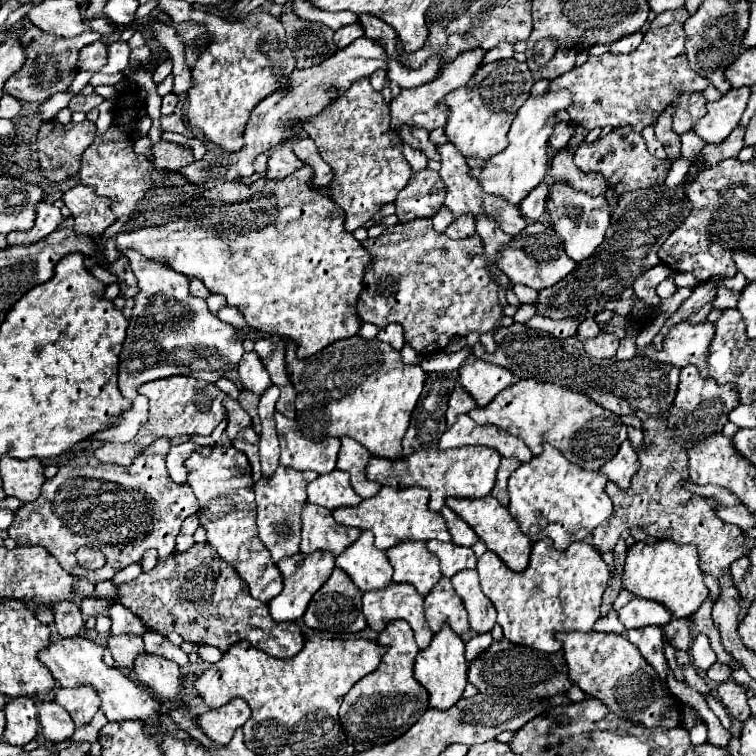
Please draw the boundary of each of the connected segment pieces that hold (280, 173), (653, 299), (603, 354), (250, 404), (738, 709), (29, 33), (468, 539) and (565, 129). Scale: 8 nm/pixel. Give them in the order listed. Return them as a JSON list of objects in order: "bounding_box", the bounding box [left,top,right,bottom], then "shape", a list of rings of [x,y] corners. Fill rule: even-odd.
[{"bounding_box":[265,142,303,180],"shape":[[[285,142],[285,144],[277,146],[275,152],[269,154],[265,178],[269,178],[269,180],[271,178],[285,178],[285,176],[289,176],[291,172],[295,172],[301,166],[303,166],[303,162],[295,158],[295,154],[291,150],[291,144]]]},{"bounding_box":[633,264,671,306],"shape":[[[657,264],[655,268],[647,270],[645,274],[641,274],[635,282],[633,282],[633,290],[637,294],[639,300],[643,300],[645,304],[651,304],[651,306],[659,306],[661,304],[661,298],[657,296],[655,288],[661,280],[669,278],[671,270],[665,266],[665,264]]]},{"bounding_box":[583,330,619,358],"shape":[[[601,330],[595,338],[587,338],[583,344],[591,358],[613,358],[619,348],[619,338],[613,338],[613,334]]]},{"bounding_box":[239,390,261,430],"shape":[[[241,390],[241,394],[239,394],[239,404],[243,406],[243,410],[251,416],[251,420],[253,420],[253,428],[255,430],[259,430],[261,428],[261,424],[259,424],[259,416],[257,416],[257,402],[259,402],[259,396],[257,394],[249,394],[247,390]]]},{"bounding_box":[717,680,751,720],"shape":[[[727,680],[719,684],[717,696],[723,702],[723,706],[729,710],[729,716],[737,720],[747,720],[751,716],[749,706],[747,706],[747,696],[745,696],[745,686],[737,684],[735,680]]]},{"bounding_box":[5,18,101,102],"shape":[[[21,18],[21,26],[23,26],[23,44],[27,46],[27,60],[23,64],[23,68],[13,74],[13,78],[9,78],[5,82],[5,92],[9,92],[11,96],[19,98],[19,100],[27,100],[27,102],[45,102],[47,98],[51,98],[57,92],[65,92],[75,76],[75,66],[77,66],[77,54],[73,50],[81,50],[83,46],[95,42],[101,38],[99,32],[93,30],[85,30],[83,34],[79,34],[77,38],[57,38],[51,34],[41,32],[37,26],[33,26],[29,22],[29,18]]]},{"bounding_box":[441,506,479,546],"shape":[[[443,506],[441,514],[443,514],[443,518],[447,522],[447,528],[449,528],[449,534],[451,534],[453,542],[457,546],[473,546],[479,540],[477,534],[469,528],[469,524],[465,524],[453,510],[449,510],[447,506]]]},{"bounding_box":[549,122,575,152],"shape":[[[559,122],[557,128],[555,128],[555,132],[553,132],[553,136],[551,136],[551,140],[549,140],[549,146],[553,148],[553,152],[565,148],[567,142],[569,142],[569,138],[571,138],[573,134],[575,134],[573,122]]]}]

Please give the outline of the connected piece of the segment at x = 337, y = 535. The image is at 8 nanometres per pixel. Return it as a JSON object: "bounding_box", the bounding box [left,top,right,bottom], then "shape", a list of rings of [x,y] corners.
{"bounding_box":[301,502,361,556],"shape":[[[309,502],[301,512],[301,524],[301,552],[305,554],[315,550],[327,550],[339,556],[351,542],[357,540],[361,532],[353,526],[337,524],[329,510]]]}

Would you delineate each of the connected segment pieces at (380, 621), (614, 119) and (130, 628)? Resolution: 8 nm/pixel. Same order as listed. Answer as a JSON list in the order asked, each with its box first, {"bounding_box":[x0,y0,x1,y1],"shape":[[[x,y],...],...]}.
[{"bounding_box":[363,582,433,648],"shape":[[[391,582],[385,588],[363,594],[363,614],[369,628],[381,632],[391,620],[407,620],[415,632],[419,648],[427,648],[433,632],[425,622],[423,598],[409,584]]]},{"bounding_box":[549,8,709,132],"shape":[[[685,8],[659,14],[649,24],[639,48],[629,54],[589,56],[585,64],[555,78],[549,90],[569,88],[573,92],[573,104],[567,112],[575,124],[587,130],[597,126],[631,126],[635,132],[641,132],[645,126],[653,126],[657,116],[667,104],[673,104],[675,98],[681,98],[681,94],[699,94],[709,86],[709,80],[689,70],[683,30],[687,18]]]},{"bounding_box":[109,604,147,636],"shape":[[[113,604],[109,608],[109,618],[111,618],[111,632],[109,632],[111,636],[117,636],[117,634],[137,634],[137,636],[141,636],[147,630],[143,626],[143,622],[121,604]]]}]

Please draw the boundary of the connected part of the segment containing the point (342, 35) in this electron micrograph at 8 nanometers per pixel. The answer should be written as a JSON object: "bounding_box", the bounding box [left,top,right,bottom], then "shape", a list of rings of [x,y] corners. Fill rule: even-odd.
{"bounding_box":[333,24,363,48],"shape":[[[349,24],[349,26],[343,26],[343,28],[339,28],[339,30],[335,32],[333,42],[335,42],[339,48],[343,48],[343,46],[349,46],[349,44],[351,44],[353,40],[357,40],[359,36],[363,36],[361,24]]]}

